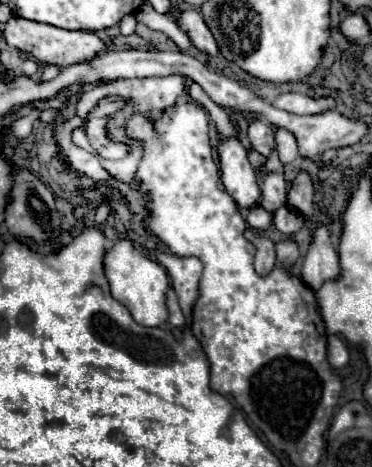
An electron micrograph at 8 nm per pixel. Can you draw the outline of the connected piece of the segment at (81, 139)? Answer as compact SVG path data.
M82 124L80 128L76 128L76 130L74 130L72 140L74 140L74 144L76 144L76 146L80 146L80 148L84 148L84 150L88 150L88 152L92 152L92 154L94 154L94 148L92 148L92 146L90 146L90 142L88 142L86 130L84 130L84 124Z

